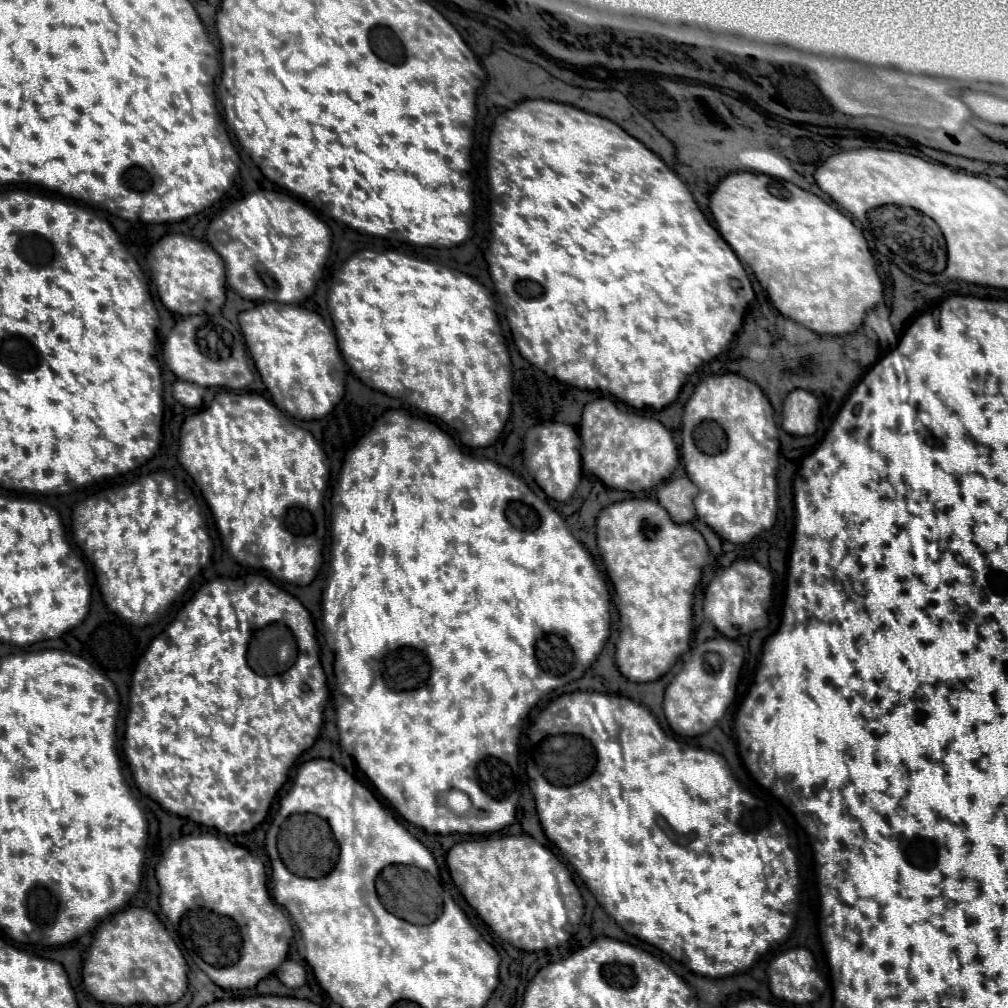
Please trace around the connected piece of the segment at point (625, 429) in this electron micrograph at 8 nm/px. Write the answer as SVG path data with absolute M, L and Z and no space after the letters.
M597 398L585 404L579 434L583 442L583 470L595 474L609 488L627 492L649 490L667 480L679 462L671 432L659 420L635 412L621 412L609 398Z

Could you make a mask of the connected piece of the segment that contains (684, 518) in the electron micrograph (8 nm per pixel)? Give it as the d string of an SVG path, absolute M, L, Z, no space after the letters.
M687 476L663 482L655 494L675 524L687 524L695 518L693 498L697 496L697 486Z

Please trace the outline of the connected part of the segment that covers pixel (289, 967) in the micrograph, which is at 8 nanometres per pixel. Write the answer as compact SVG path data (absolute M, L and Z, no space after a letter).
M287 960L281 964L277 970L277 978L287 986L287 988L299 988L305 984L305 968L293 960Z

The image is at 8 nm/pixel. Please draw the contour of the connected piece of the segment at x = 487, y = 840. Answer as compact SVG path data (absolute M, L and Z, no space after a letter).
M492 834L474 840L465 840L455 844L447 854L447 866L453 878L453 884L471 908L481 916L481 920L503 940L513 944L519 950L537 952L547 950L559 944L557 934L563 932L567 924L567 910L563 906L563 898L559 892L557 878L553 874L553 860L549 848L541 846L529 834L503 836Z

